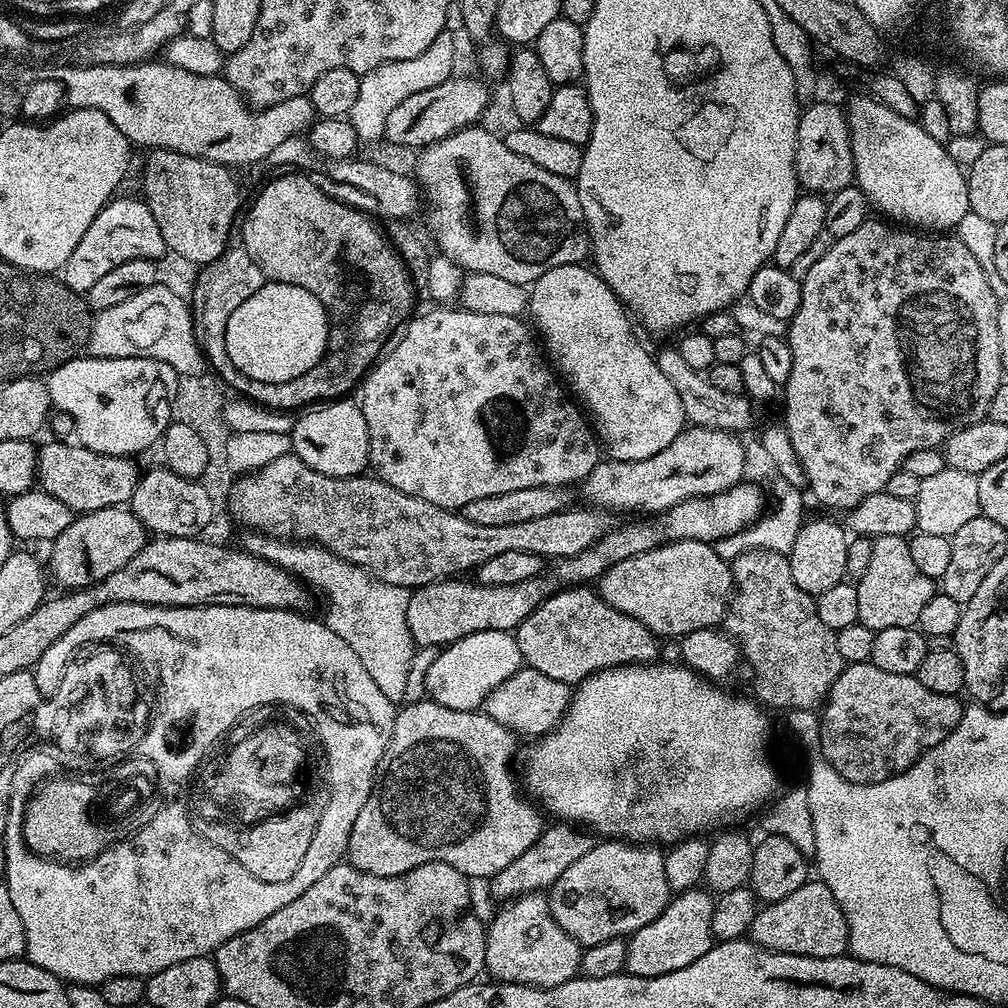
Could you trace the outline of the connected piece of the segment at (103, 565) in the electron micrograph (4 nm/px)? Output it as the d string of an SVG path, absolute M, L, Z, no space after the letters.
M127 507L103 508L85 512L73 518L70 526L66 526L66 530L62 530L62 534L58 534L58 538L51 541L52 553L48 556L48 564L46 560L46 568L51 575L53 572L60 580L76 580L77 589L89 588L97 584L99 580L104 580L110 574L114 574L114 570L122 570L122 566L126 566L126 562L130 562L130 558L134 558L134 554L138 554L138 550L142 550L149 539L148 529Z

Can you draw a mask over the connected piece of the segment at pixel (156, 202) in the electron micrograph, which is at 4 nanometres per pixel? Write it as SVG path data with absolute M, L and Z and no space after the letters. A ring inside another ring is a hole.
M165 148L149 151L147 156L142 196L158 222L158 230L162 230L165 249L182 254L199 266L214 262L229 246L232 223L242 212L240 188L232 177L233 169Z

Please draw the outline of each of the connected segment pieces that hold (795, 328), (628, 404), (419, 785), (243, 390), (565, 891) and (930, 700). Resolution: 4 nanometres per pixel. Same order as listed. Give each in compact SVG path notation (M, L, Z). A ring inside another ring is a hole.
M869 218L862 226L858 226L858 230L854 230L854 234L835 237L830 250L826 250L826 254L822 254L822 258L818 258L810 270L806 270L804 279L800 281L802 302L798 306L798 314L794 314L786 328L790 354L794 354L794 367L790 370L790 378L782 385L782 423L804 467L807 491L812 491L828 508L847 510L858 506L862 498L883 492L886 482L890 482L890 478L901 471L904 459L914 454L914 450L940 448L958 430L985 419L995 391L1006 376L998 346L1000 300L982 266L978 266L978 258L966 250L960 237L955 234L925 234L880 220Z
M567 264L546 270L546 274L539 276L530 286L528 312L551 367L582 404L584 399L583 407L590 413L591 423L598 433L599 443L607 459L650 458L658 454L658 450L666 450L666 446L670 446L670 442L674 442L674 438L678 438L678 434L684 431L686 421L682 402L673 384L662 374L662 370L658 370L655 355L651 351L648 353L643 342L632 333L632 324L628 321L630 316L624 303L591 267Z
M431 698L423 699L416 700L413 704L405 703L403 705L405 708L401 707L397 711L392 737L382 754L382 762L378 762L376 767L376 777L372 783L370 794L366 798L366 806L362 806L362 811L358 813L358 819L354 821L354 830L350 834L350 842L348 843L347 863L353 864L355 868L366 874L374 874L375 876L401 876L426 862L446 862L450 866L454 866L454 870L458 870L469 878L497 876L499 872L506 870L506 866L510 866L510 862L514 862L514 858L526 854L526 850L530 850L530 846L534 846L534 842L546 827L546 820L541 809L523 791L521 791L522 793L516 792L516 780L512 777L511 764L512 755L516 752L517 733L502 726L502 722L490 718L488 713L483 710L471 712L450 710L446 706L434 702Z
M208 335L207 345L208 356L206 360L207 363L212 363L213 370L211 369L211 371L224 384L225 382L228 383L236 391L236 394L251 400L253 404L259 404L261 408L271 408L273 412L292 414L297 410L304 410L309 406L319 405L321 402L331 402L347 397L356 388L356 385L352 383L352 376L328 376L328 364L324 364L321 361L318 361L309 372L302 374L298 378L294 378L290 382L282 382L281 384L258 382L257 380L250 379L246 374L239 372L230 362L226 350L221 347L221 339L218 335Z
M609 839L593 843L589 852L582 854L582 858L574 862L574 866L569 866L563 872L562 878L552 883L547 897L554 922L558 922L558 926L562 926L562 930L566 930L566 934L580 945L610 942L610 938L619 936L627 938L632 933L642 930L642 926L654 922L654 918L662 914L662 910L669 902L670 889L666 882L664 852L651 843L634 844Z
M871 662L849 664L834 682L819 713L818 741L823 759L834 766L837 776L855 784L886 782L956 729L965 710L960 702L960 696L926 690L916 676L889 674Z

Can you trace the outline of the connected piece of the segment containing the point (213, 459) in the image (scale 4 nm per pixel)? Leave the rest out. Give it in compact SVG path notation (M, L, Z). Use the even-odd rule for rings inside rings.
M187 373L179 377L172 408L172 420L175 423L193 427L197 431L197 435L200 435L202 442L205 443L207 462L199 481L206 494L210 495L213 504L222 504L227 501L236 472L229 465L226 451L226 442L230 435L230 430L226 426L224 418L226 402L218 388L219 383L211 375L208 375L209 377L204 375L201 373Z

